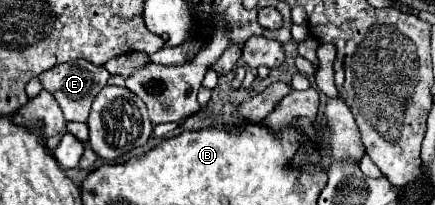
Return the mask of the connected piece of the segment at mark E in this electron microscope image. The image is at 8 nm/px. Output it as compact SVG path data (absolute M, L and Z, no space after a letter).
M74 59L70 63L62 63L56 65L54 69L48 69L46 73L40 75L40 83L42 87L54 95L54 99L58 101L60 109L64 111L66 121L86 121L88 113L90 113L90 105L94 101L94 97L100 93L102 87L106 87L110 79L110 73L104 67L92 65L86 59Z

